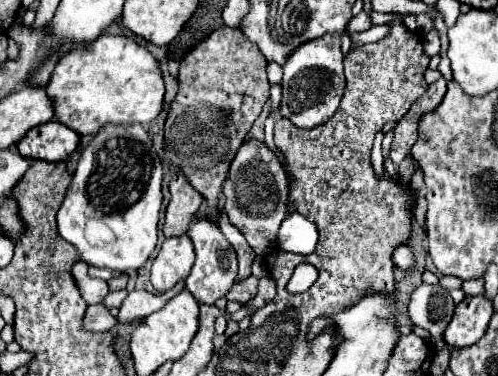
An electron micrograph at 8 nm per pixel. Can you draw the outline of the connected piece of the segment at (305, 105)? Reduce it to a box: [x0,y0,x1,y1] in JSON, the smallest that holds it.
[281,36,345,128]

